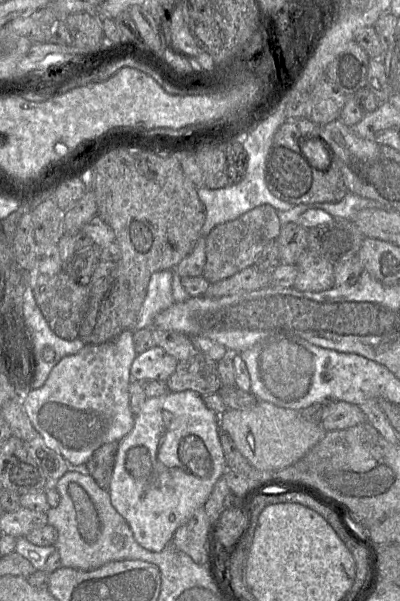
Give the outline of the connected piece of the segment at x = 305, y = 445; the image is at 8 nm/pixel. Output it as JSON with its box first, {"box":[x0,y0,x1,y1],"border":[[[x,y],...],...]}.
{"box":[219,401,326,472],"border":[[[258,401],[250,409],[226,410],[219,415],[219,429],[231,437],[238,451],[259,472],[276,472],[293,465],[302,459],[326,434],[321,423],[307,421],[301,416],[300,411],[277,407],[266,401]]]}

